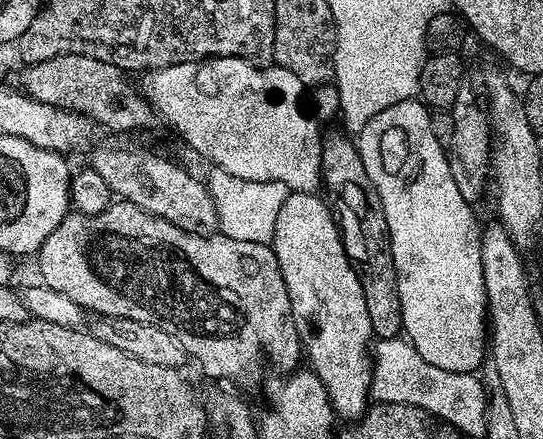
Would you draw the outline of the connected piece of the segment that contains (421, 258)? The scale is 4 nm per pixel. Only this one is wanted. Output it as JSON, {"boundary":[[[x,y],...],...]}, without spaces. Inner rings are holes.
{"boundary":[[[414,101],[398,102],[389,108],[385,108],[383,114],[379,114],[369,124],[365,124],[365,128],[358,131],[357,145],[359,147],[359,155],[365,164],[365,172],[369,176],[369,180],[374,184],[375,189],[379,192],[379,199],[383,208],[391,208],[391,206],[419,206],[419,246],[391,246],[393,252],[393,264],[397,272],[397,292],[401,300],[401,312],[403,313],[403,328],[406,337],[415,345],[417,352],[421,352],[421,356],[425,356],[425,360],[429,360],[429,364],[437,364],[437,368],[445,368],[445,372],[461,372],[462,374],[470,374],[478,371],[478,366],[482,364],[489,354],[489,315],[487,312],[487,293],[485,292],[485,276],[483,275],[483,265],[481,264],[481,225],[475,219],[472,203],[469,203],[461,196],[457,190],[456,181],[453,180],[453,174],[450,171],[448,162],[448,151],[445,149],[444,143],[439,143],[439,138],[435,135],[437,129],[436,123],[433,121],[433,114],[428,107],[422,104],[416,104]]]}

